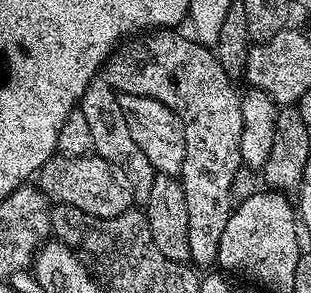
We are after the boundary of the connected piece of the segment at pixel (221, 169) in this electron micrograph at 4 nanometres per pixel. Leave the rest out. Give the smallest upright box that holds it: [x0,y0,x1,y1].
[101,29,243,268]

